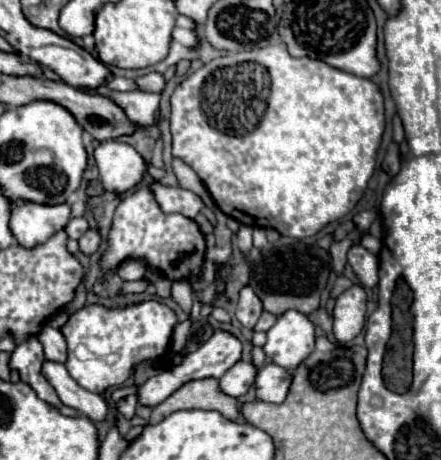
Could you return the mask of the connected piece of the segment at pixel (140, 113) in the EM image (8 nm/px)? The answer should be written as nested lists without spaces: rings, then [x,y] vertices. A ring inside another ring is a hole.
[[[100,87],[94,93],[112,97],[118,105],[124,105],[124,111],[128,113],[128,117],[132,117],[132,121],[136,121],[142,127],[154,125],[154,111],[158,109],[158,103],[162,97],[162,93],[148,93],[148,91],[118,93],[118,91],[110,91],[108,87]]]

